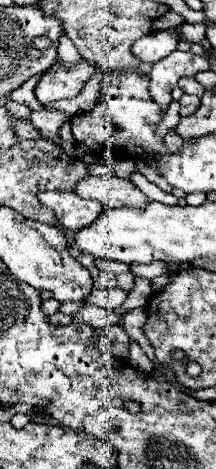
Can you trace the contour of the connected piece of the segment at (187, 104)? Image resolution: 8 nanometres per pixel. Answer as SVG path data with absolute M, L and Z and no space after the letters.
M182 95L178 103L180 103L180 117L188 117L198 109L200 99L194 97L194 95Z

